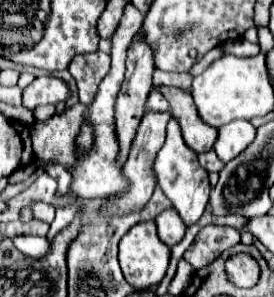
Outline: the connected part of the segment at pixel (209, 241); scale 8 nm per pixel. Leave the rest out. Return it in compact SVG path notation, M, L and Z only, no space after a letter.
M206 225L196 235L196 245L192 243L190 249L184 253L184 259L194 267L202 269L208 267L222 251L234 247L240 243L240 231L234 227L218 227L218 225Z

